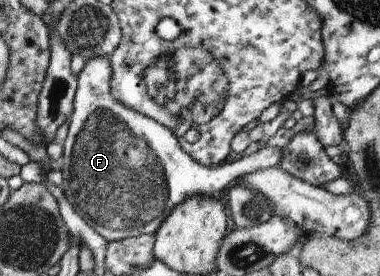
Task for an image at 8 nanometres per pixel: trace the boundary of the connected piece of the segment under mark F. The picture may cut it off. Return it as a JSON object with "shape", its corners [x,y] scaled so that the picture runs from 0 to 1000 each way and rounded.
{"shape":[[[258,203],[237,210],[224,221],[218,250],[203,268],[203,326],[197,337],[197,355],[192,366],[192,406],[187,409],[179,486],[174,507],[166,522],[166,558],[163,558],[163,598],[168,598],[161,616],[166,627],[166,656],[158,670],[174,721],[189,736],[189,750],[197,757],[205,779],[216,783],[216,793],[253,837],[282,866],[284,877],[297,877],[300,870],[324,870],[326,862],[345,862],[353,855],[366,855],[374,848],[408,848],[421,812],[445,786],[447,772],[458,764],[468,743],[489,728],[503,707],[526,703],[529,710],[563,710],[589,703],[605,670],[616,659],[626,659],[632,645],[647,630],[661,630],[663,623],[679,616],[697,616],[700,609],[724,609],[737,598],[739,569],[745,565],[745,536],[697,529],[687,536],[676,554],[666,554],[658,565],[624,572],[613,569],[605,580],[589,583],[584,594],[574,594],[574,605],[563,612],[550,612],[547,601],[521,591],[518,580],[487,551],[476,536],[476,514],[458,489],[447,464],[434,453],[405,438],[397,424],[368,409],[366,402],[342,395],[332,388],[329,377],[311,362],[295,333],[295,286],[297,286],[297,239],[295,217],[287,203]]]}

